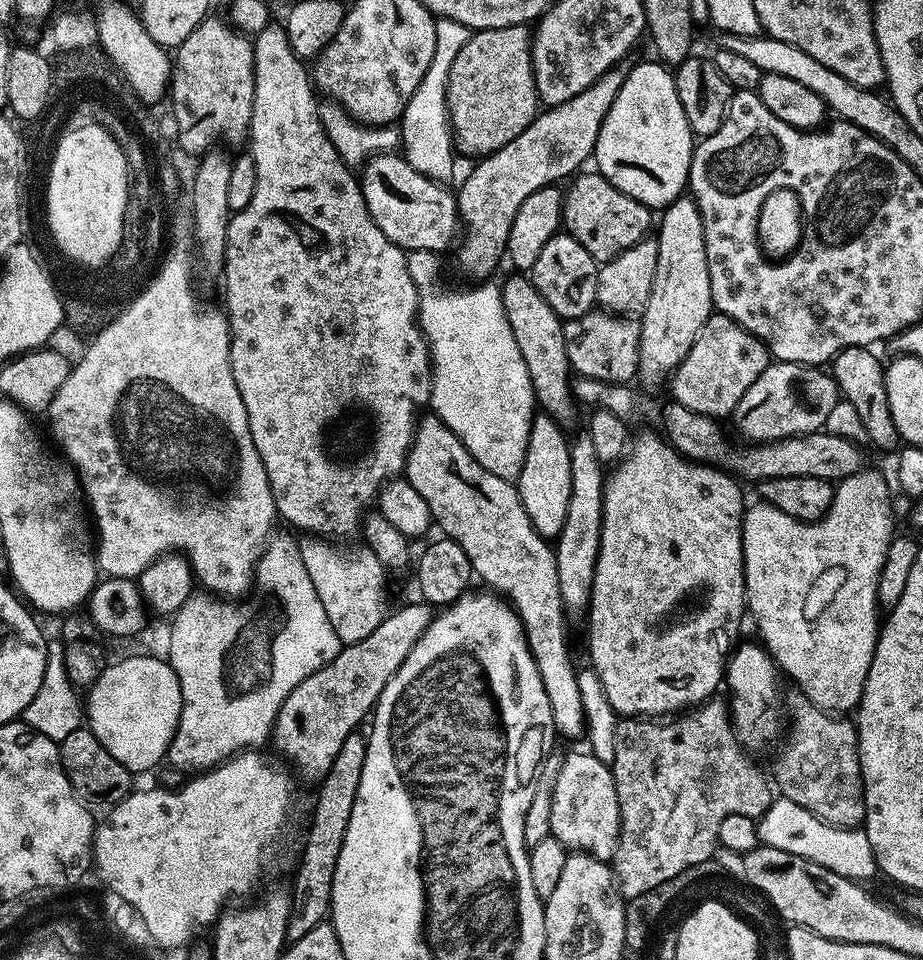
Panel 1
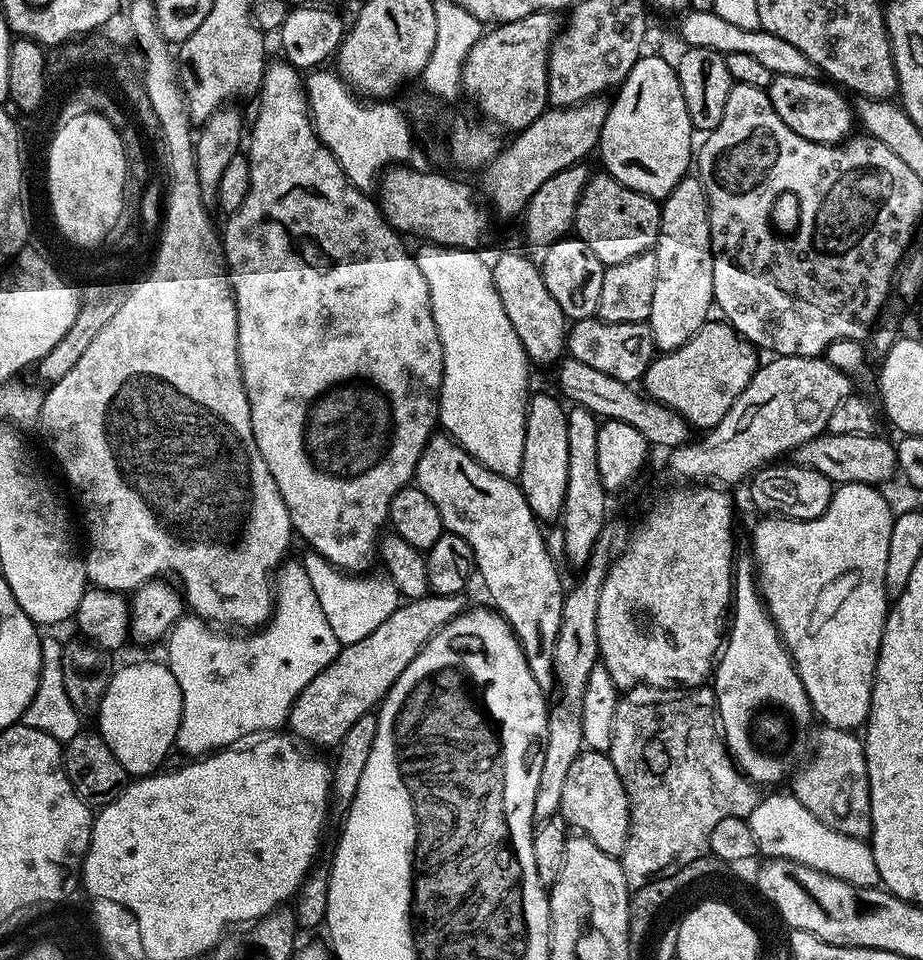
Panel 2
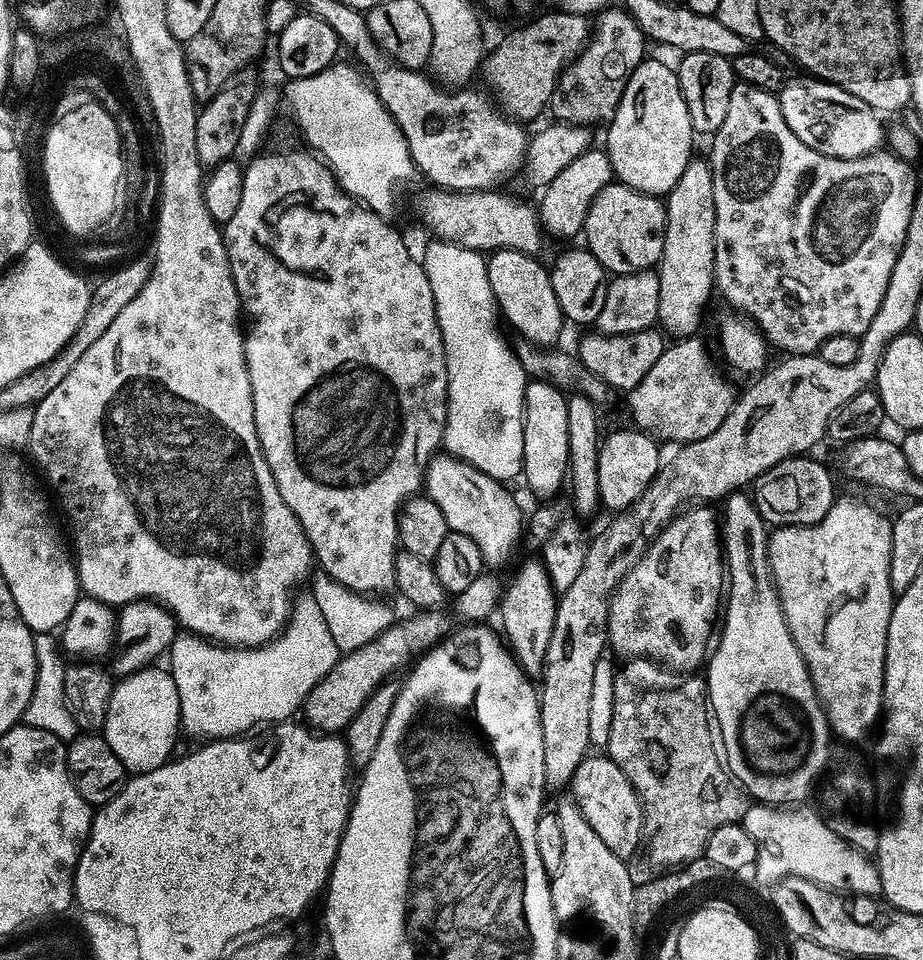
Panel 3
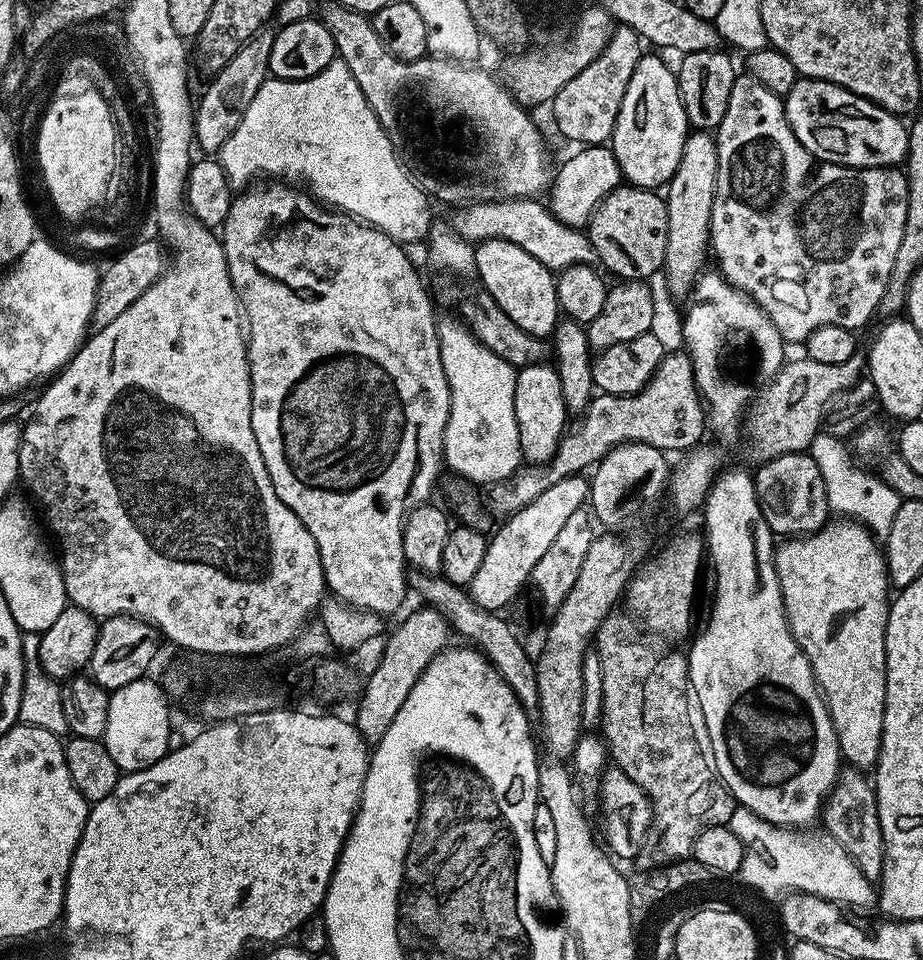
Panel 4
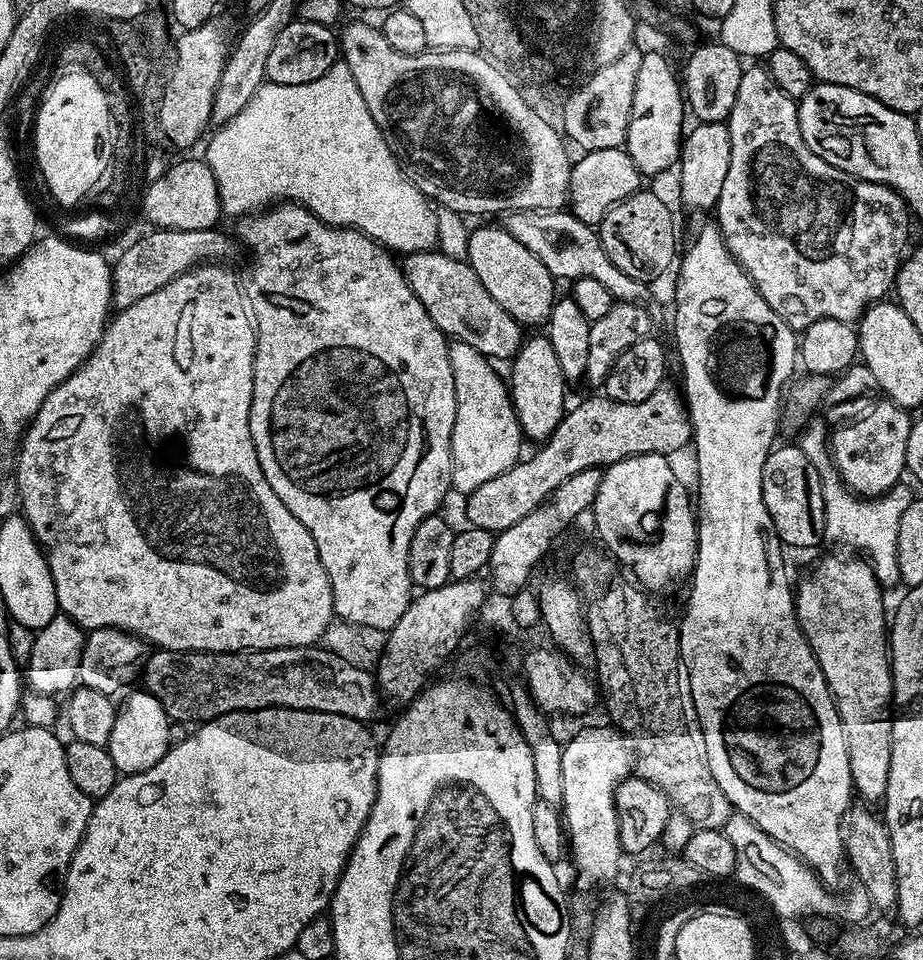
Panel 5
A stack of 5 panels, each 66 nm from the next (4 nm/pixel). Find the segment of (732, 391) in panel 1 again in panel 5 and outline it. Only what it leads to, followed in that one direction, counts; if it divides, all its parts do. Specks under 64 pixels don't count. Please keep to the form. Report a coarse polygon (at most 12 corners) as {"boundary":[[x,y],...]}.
{"boundary":[[681,393],[569,407],[529,460],[467,493],[493,534],[566,478],[693,443]]}

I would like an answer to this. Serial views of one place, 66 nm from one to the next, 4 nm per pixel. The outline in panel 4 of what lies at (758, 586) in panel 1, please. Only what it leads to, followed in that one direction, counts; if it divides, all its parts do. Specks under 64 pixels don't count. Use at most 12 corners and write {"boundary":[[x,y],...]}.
{"boundary":[[863,524],[785,539],[776,573],[843,759],[884,733],[888,564]]}

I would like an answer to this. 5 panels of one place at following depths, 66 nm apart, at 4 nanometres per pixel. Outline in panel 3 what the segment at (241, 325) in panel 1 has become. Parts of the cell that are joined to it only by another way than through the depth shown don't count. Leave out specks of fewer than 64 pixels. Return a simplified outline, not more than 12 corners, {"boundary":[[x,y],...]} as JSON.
{"boundary":[[319,155],[223,225],[258,442],[392,592],[448,371],[423,263]]}

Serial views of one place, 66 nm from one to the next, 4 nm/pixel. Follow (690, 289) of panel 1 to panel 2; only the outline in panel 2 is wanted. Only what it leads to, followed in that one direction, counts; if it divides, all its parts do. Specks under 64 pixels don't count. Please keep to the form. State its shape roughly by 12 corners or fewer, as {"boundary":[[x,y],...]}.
{"boundary":[[689,174],[660,204],[646,321],[672,352],[713,311],[708,199]]}

